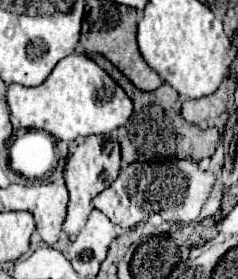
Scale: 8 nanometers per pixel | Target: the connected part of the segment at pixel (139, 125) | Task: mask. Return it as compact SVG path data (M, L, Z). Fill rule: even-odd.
M90 55L90 59L94 63L98 63L104 71L108 71L108 75L112 75L112 79L116 83L120 83L120 87L126 91L126 95L134 103L132 119L128 119L128 123L118 129L118 143L122 149L122 165L124 167L134 161L166 161L166 159L188 159L188 157L198 163L200 159L208 159L214 153L214 147L220 139L218 131L216 129L200 131L192 123L184 121L184 117L180 115L178 93L168 83L164 83L162 87L158 87L152 93L144 93L144 91L136 89L130 83L130 79L126 79L106 57ZM158 115L160 115L160 121L158 121Z

